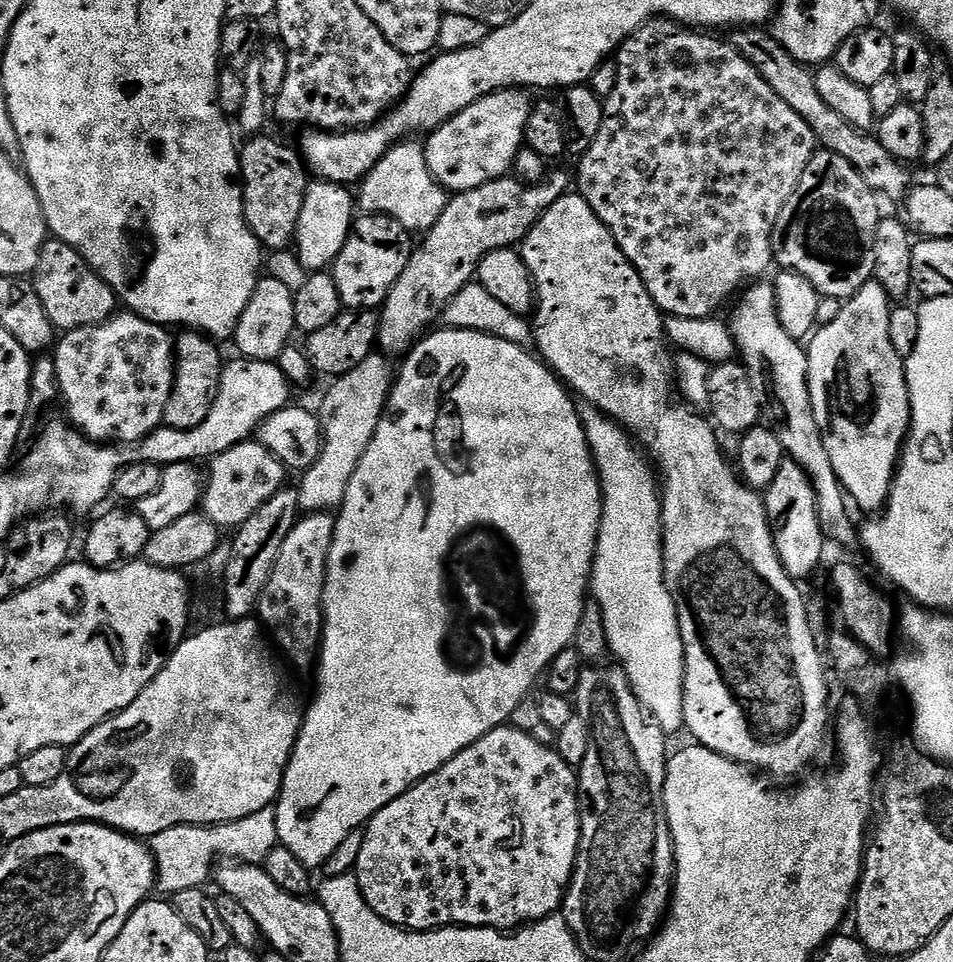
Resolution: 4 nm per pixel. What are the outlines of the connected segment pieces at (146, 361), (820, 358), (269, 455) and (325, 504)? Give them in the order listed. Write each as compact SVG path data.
M127 310L117 311L110 319L102 321L100 324L94 324L86 328L75 328L73 332L64 332L59 337L58 343L54 348L54 359L56 362L56 377L60 383L60 396L62 404L68 407L67 419L70 421L76 431L94 440L98 444L111 444L113 446L131 446L139 444L145 440L151 432L155 432L164 422L164 407L172 393L172 381L174 379L174 336L165 325L155 324L146 318L137 316L135 312Z
M871 279L862 286L848 300L843 301L838 318L834 322L819 325L815 329L814 335L807 341L806 351L808 353L808 389L810 390L810 402L814 410L814 418L818 422L818 430L824 439L826 454L830 454L830 462L834 466L834 474L838 474L840 485L844 487L847 499L852 500L864 512L876 514L887 505L888 491L892 489L892 478L896 475L896 465L900 463L900 453L904 451L904 441L908 439L908 429L912 426L912 407L910 406L910 394L908 393L908 383L904 373L905 357L894 350L894 345L890 343L890 314L893 305L890 303L890 297L886 290L876 279Z
M252 438L245 440L243 444L235 444L233 448L226 450L220 456L212 457L210 467L212 469L207 469L206 472L202 511L221 530L239 528L240 525L246 522L246 518L250 518L250 514L254 514L254 510L258 510L258 506L270 502L270 498L274 498L274 494L278 494L278 490L285 487L286 484L286 480L284 480L284 475L286 475L284 463L267 446Z
M373 354L362 366L354 366L350 374L331 381L332 389L318 407L320 433L324 435L320 457L301 475L304 477L298 483L300 506L305 513L332 512L343 504L350 478L354 478L354 470L362 454L366 454L366 446L370 446L374 430L378 430L378 422L388 407L388 394L394 383L391 363L387 355Z

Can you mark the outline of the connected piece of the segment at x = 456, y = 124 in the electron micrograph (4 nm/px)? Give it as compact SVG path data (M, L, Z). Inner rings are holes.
M504 88L500 92L492 92L480 100L475 100L466 110L454 114L441 128L435 128L427 137L428 142L423 145L426 162L429 164L430 174L449 193L474 190L491 180L501 180L513 171L516 156L525 147L524 131L526 118L532 113L533 97L527 91L519 88Z

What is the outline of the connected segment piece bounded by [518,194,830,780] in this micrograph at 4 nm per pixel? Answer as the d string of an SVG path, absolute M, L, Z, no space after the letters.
M569 194L558 198L558 202L554 202L554 206L550 206L550 210L543 212L540 221L524 237L518 251L530 270L532 283L536 286L534 348L539 359L543 360L581 401L584 399L585 405L604 413L609 420L615 420L625 432L635 437L639 447L646 453L658 473L664 581L666 590L676 607L678 630L682 634L682 646L684 647L684 728L686 732L696 739L693 741L699 747L709 748L722 754L726 759L733 760L736 764L744 765L749 770L761 768L762 771L769 772L776 780L788 780L791 776L803 777L809 771L807 768L819 758L820 751L824 748L824 735L827 732L829 735L830 732L828 680L824 677L825 657L822 655L821 645L820 648L816 645L816 636L812 633L811 622L808 621L808 608L804 605L803 594L800 593L801 585L786 574L786 570L778 558L778 550L774 546L772 528L768 525L768 512L764 509L761 493L752 491L738 475L737 469L733 465L732 468L728 465L728 460L724 457L723 450L720 449L719 438L721 439L721 437L718 435L717 429L707 419L704 421L696 413L699 411L695 407L684 402L675 404L672 401L674 364L670 356L668 360L670 348L664 335L665 317L650 298L642 278L634 270L632 263L626 259L620 247L614 242L610 230L598 218L598 214L594 214L594 210L590 210L588 203L579 194Z

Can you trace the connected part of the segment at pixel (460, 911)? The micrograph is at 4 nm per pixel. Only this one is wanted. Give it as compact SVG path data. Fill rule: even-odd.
M501 726L494 730L490 730L482 738L478 738L478 742L466 746L466 750L462 750L457 756L450 758L450 762L446 762L438 770L434 770L434 774L422 778L414 787L407 788L398 798L394 798L394 802L390 802L382 810L378 810L378 814L374 814L372 819L368 821L366 827L363 829L363 834L362 851L358 853L358 862L354 869L355 882L360 888L360 896L370 906L370 910L374 910L374 914L378 914L386 922L393 924L395 928L402 928L413 932L426 932L437 928L447 928L449 926L519 930L529 924L536 923L537 920L545 920L547 916L555 916L561 911L564 895L570 886L572 875L574 874L574 866L576 865L576 858L578 856L578 842L580 841L580 794L578 791L578 772L577 769L570 767L570 765L559 756L553 745L538 742L534 738L530 738L530 734L526 734L517 728Z

